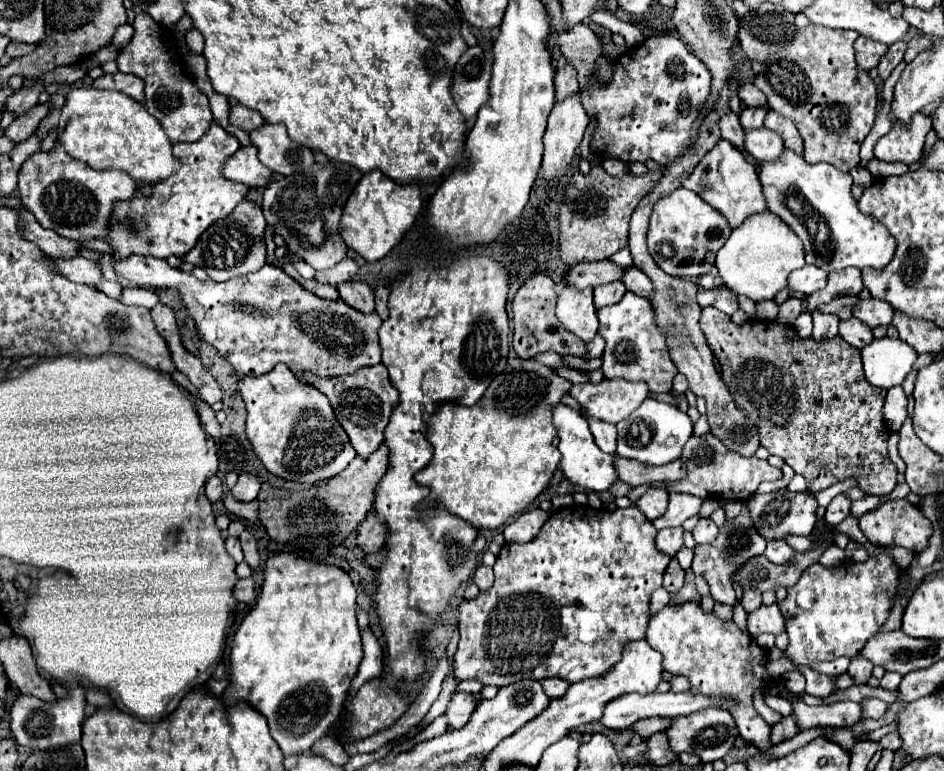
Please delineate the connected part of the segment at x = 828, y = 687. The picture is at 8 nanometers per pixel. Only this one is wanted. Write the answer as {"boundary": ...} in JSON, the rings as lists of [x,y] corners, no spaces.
{"boundary":[[[794,663],[796,668],[806,678],[806,693],[808,695],[818,695],[818,697],[828,697],[836,691],[836,679],[838,675],[824,675],[824,673],[818,673],[810,668],[806,668],[805,665]]]}

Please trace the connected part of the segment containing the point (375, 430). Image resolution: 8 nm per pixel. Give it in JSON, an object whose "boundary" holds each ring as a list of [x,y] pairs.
{"boundary":[[[378,363],[374,367],[358,369],[356,373],[344,375],[344,377],[328,377],[326,379],[326,377],[314,377],[314,375],[298,375],[298,379],[320,389],[322,393],[326,393],[326,397],[330,399],[332,409],[336,413],[336,419],[348,433],[350,443],[360,457],[368,457],[370,453],[374,453],[378,449],[378,445],[384,441],[384,429],[388,425],[388,419],[390,419],[394,407],[398,405],[398,391],[390,383],[388,371],[382,363]]]}

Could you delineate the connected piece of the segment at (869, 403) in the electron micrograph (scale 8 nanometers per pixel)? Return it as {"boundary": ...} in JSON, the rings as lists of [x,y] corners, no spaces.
{"boundary":[[[704,307],[700,327],[708,347],[720,363],[722,381],[730,389],[736,407],[758,427],[760,445],[772,455],[782,457],[796,473],[804,475],[810,493],[828,489],[848,477],[854,477],[866,495],[888,495],[896,487],[898,471],[886,447],[890,429],[882,417],[886,391],[866,381],[858,349],[850,347],[842,337],[822,343],[812,337],[804,341],[794,327],[772,325],[768,321],[746,321],[744,325],[736,325],[714,307]]]}

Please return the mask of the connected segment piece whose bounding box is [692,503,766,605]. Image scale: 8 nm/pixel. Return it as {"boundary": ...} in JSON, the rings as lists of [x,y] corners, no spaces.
{"boundary":[[[744,503],[742,513],[738,517],[734,517],[734,519],[728,519],[720,527],[718,539],[714,539],[714,543],[696,545],[692,571],[696,575],[702,575],[708,581],[714,601],[734,605],[736,593],[734,593],[730,575],[734,575],[734,571],[738,571],[738,567],[742,567],[742,563],[746,563],[746,559],[752,559],[754,555],[762,555],[764,549],[766,549],[766,539],[762,539],[762,535],[758,535],[758,529],[754,527],[754,519],[750,519],[750,509]]]}

